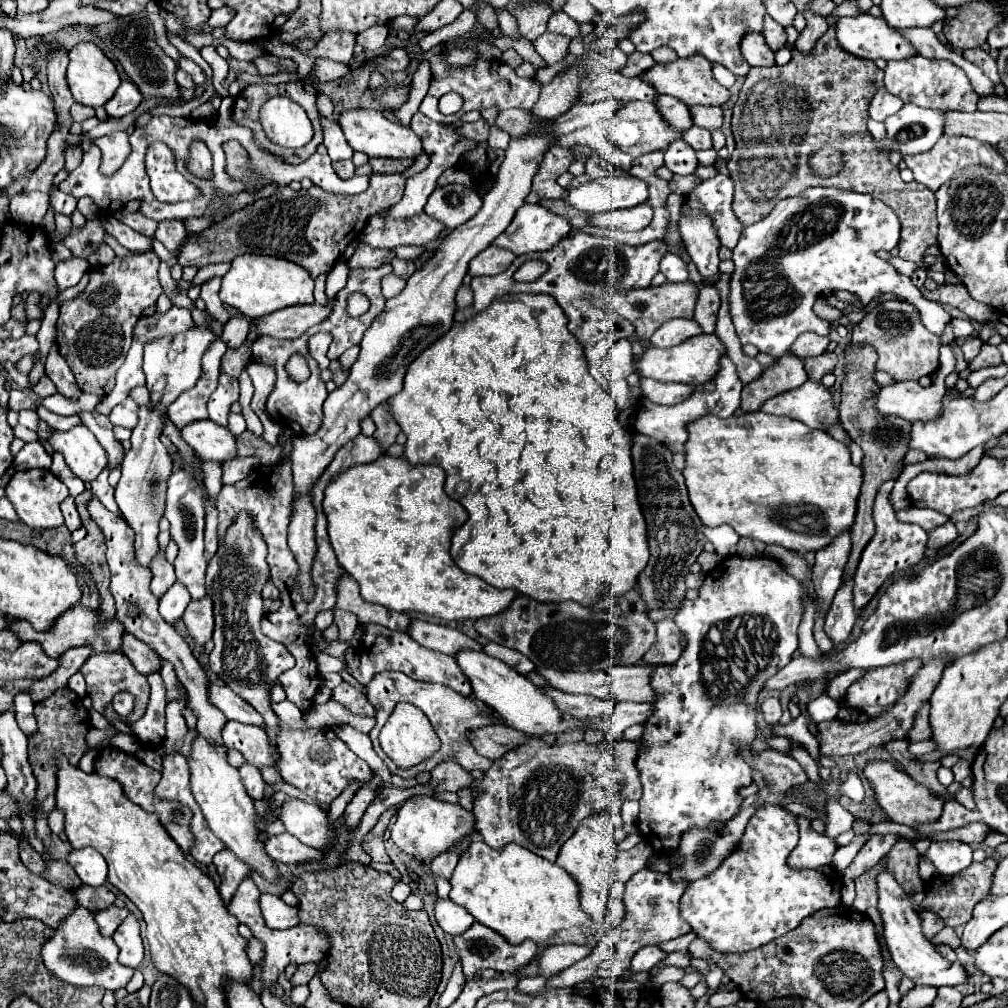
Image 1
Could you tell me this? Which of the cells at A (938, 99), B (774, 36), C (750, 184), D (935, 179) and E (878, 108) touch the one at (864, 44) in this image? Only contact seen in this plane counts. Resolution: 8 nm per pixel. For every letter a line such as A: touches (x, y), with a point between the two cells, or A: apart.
A: touches (903, 59)
B: apart
C: touches (847, 50)
D: apart
E: apart

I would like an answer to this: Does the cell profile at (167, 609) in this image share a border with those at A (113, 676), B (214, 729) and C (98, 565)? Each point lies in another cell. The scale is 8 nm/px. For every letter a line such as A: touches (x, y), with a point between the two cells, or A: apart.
A: apart
B: touches (161, 614)
C: apart

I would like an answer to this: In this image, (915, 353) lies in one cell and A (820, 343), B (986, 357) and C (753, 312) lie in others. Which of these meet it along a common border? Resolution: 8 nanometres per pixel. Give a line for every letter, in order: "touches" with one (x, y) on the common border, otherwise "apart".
A: apart
B: apart
C: touches (920, 317)

